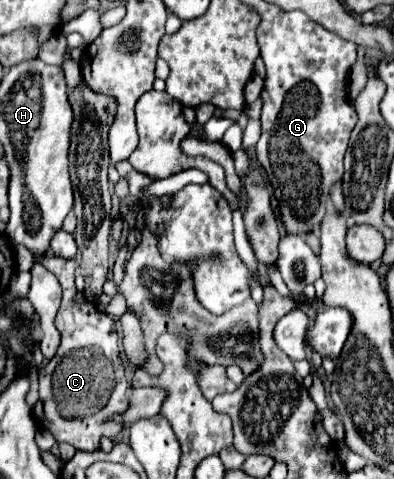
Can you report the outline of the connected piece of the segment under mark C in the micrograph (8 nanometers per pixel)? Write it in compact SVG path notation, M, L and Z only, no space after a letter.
M45 254L41 256L41 264L57 276L63 288L63 298L55 316L61 346L55 358L39 370L39 404L43 408L43 420L39 426L49 430L57 442L69 442L77 450L97 450L101 436L113 438L123 430L123 426L103 420L111 414L125 412L129 406L117 326L109 314L101 314L97 304L87 302L85 294L77 290L77 256L73 260L61 260L61 256Z

